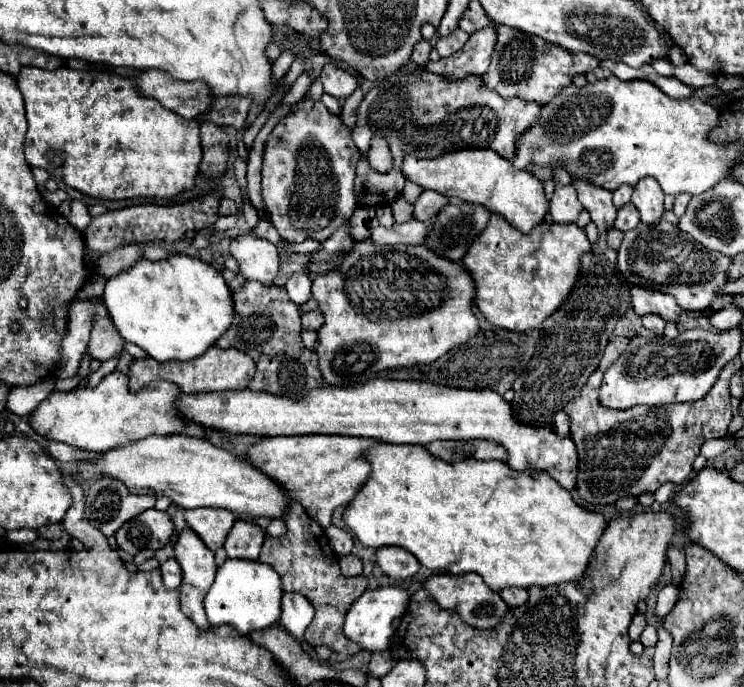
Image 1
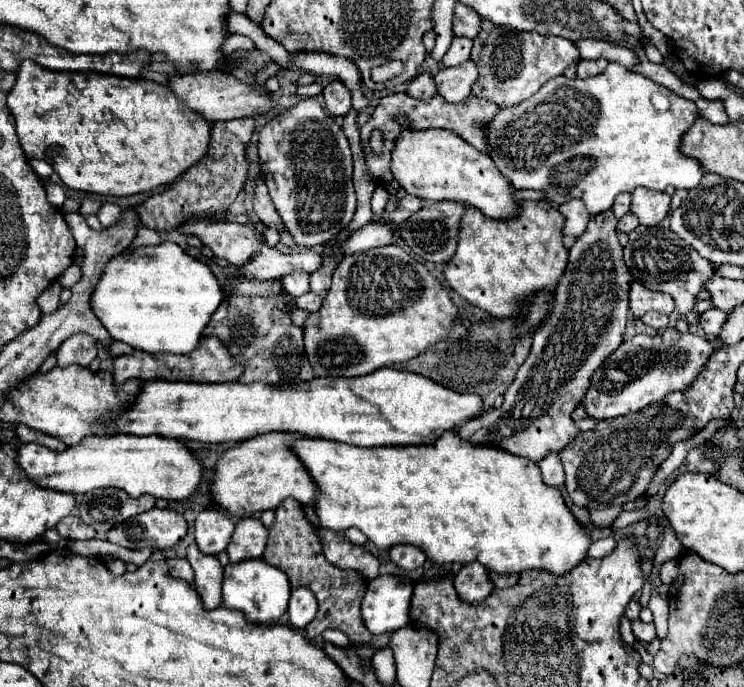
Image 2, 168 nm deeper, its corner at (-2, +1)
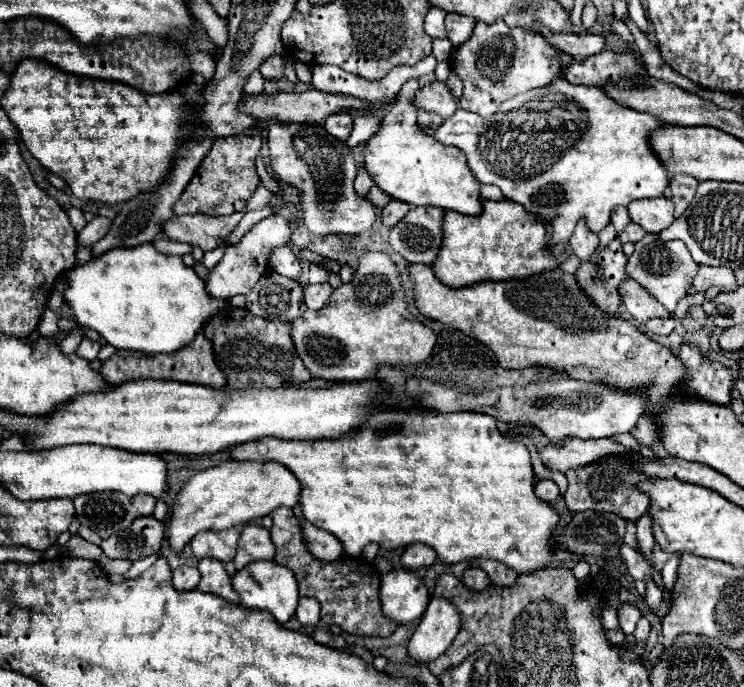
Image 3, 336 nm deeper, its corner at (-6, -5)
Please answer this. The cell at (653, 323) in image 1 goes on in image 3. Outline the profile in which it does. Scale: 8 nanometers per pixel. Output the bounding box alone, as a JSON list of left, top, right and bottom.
[645,317,675,335]

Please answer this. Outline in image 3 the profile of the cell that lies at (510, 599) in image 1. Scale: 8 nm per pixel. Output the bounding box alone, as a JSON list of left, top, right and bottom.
[477,559,517,587]

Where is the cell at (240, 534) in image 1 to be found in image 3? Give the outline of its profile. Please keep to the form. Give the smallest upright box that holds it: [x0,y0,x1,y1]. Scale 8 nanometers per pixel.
[235,525,275,569]

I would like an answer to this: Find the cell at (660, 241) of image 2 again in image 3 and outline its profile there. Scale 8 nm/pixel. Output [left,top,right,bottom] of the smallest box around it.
[627,235,697,313]

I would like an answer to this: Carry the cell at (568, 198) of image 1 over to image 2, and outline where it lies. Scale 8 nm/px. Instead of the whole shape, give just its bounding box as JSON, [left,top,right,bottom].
[559,199,589,237]

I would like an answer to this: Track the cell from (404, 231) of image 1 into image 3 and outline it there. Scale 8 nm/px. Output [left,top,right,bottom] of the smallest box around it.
[205,215,292,299]

